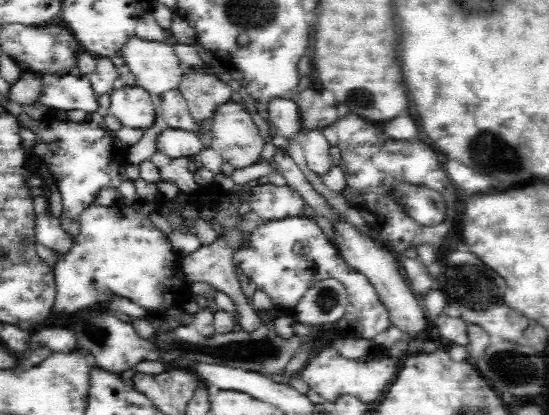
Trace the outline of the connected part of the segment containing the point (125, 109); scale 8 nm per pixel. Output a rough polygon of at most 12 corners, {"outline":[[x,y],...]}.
{"outline":[[139,86],[111,94],[123,126],[155,126],[157,100]]}

